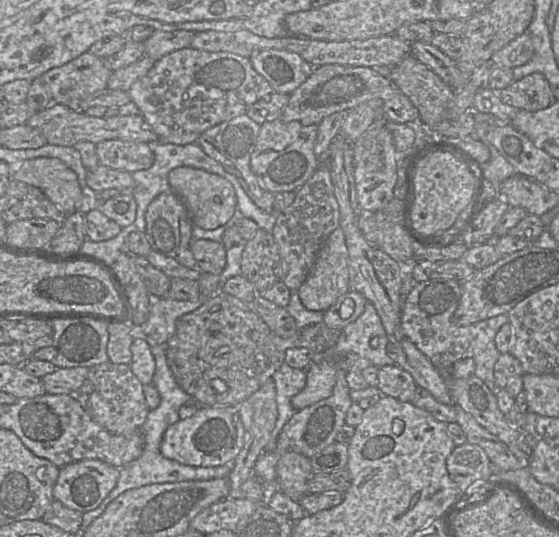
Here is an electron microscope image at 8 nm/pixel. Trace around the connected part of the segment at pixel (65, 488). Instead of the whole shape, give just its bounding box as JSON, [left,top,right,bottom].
[53,460,119,513]

